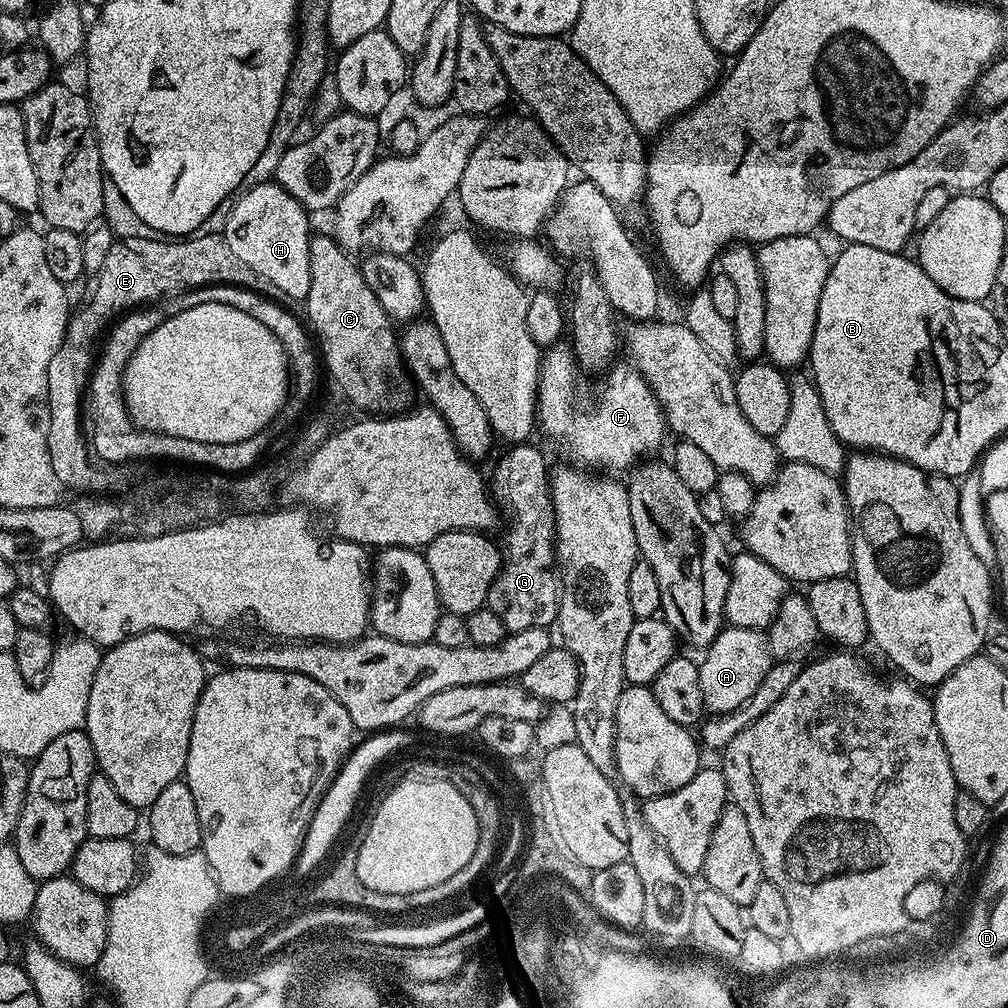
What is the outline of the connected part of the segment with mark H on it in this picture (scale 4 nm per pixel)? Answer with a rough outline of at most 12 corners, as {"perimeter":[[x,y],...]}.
{"perimeter":[[269,182],[223,233],[276,292],[307,301],[309,213]]}

